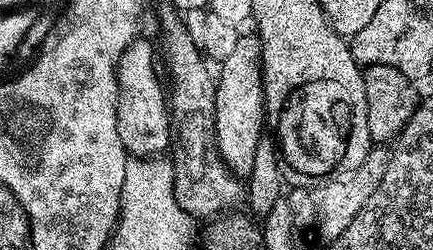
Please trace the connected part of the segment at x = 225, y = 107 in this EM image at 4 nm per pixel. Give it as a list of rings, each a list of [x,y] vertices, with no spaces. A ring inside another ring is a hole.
[[[239,36],[236,47],[216,69],[216,147],[235,178],[249,178],[256,163],[256,147],[264,140],[262,120],[268,117],[266,96],[262,90],[262,43],[257,36]]]

